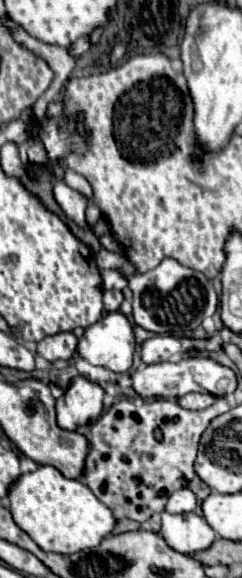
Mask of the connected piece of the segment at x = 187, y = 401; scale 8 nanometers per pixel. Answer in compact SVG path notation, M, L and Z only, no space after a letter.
M185 394L177 402L187 410L203 410L215 402L215 396L211 396L211 394Z

